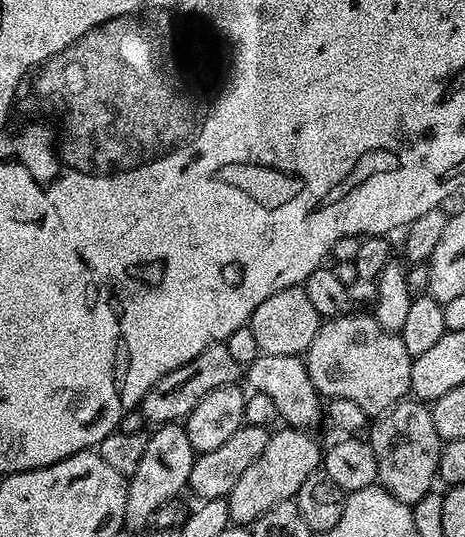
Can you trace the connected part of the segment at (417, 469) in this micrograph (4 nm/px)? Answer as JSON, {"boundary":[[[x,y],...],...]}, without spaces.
{"boundary":[[[405,399],[379,416],[369,428],[368,441],[377,455],[377,486],[383,487],[396,501],[413,505],[435,486],[443,440],[436,433],[431,408],[418,399]]]}

